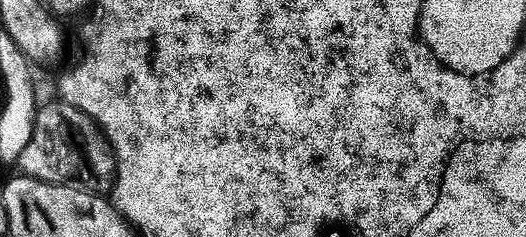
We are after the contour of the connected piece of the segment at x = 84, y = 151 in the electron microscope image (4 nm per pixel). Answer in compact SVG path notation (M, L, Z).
M53 100L39 107L36 111L36 119L33 122L33 135L30 142L23 149L18 161L19 168L29 178L37 178L43 182L58 182L79 186L81 190L93 192L111 191L112 184L116 180L116 158L109 148L104 135L101 134L95 122L87 118L77 106L71 106L59 100Z

